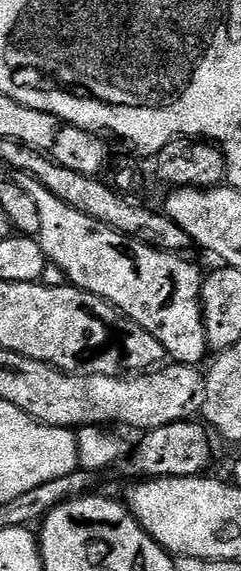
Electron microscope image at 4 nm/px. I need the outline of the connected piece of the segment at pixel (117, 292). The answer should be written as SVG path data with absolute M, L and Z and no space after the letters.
M34 183L31 191L36 198L39 211L40 234L37 239L46 259L63 271L74 287L93 293L97 297L103 297L127 320L147 330L163 346L170 361L178 365L198 367L200 361L209 354L204 312L201 308L203 272L185 259L187 257L184 255L147 247L146 244L115 231L105 223L91 218L90 215L67 206L62 199L51 195L39 183Z

